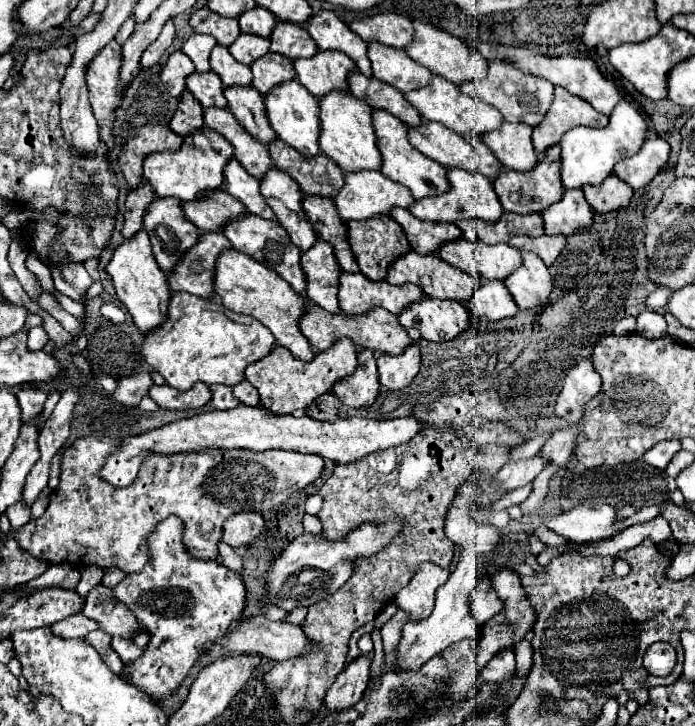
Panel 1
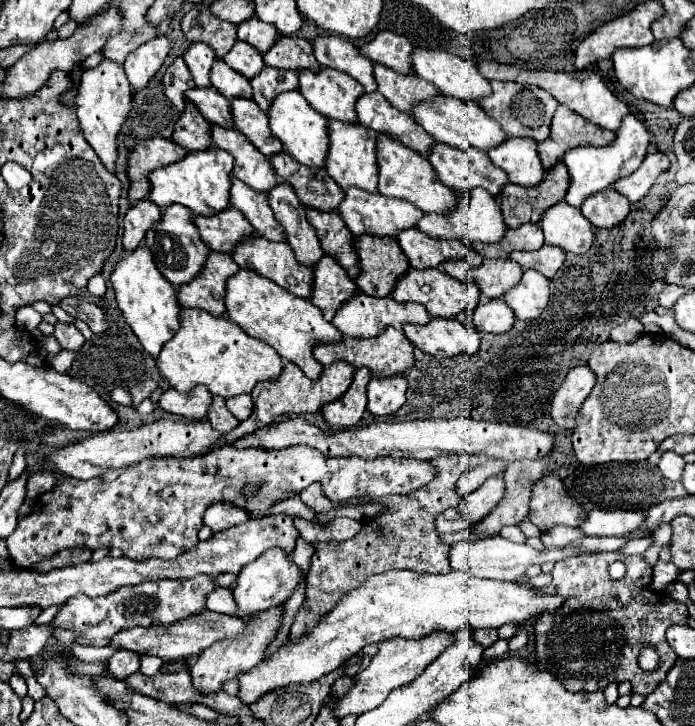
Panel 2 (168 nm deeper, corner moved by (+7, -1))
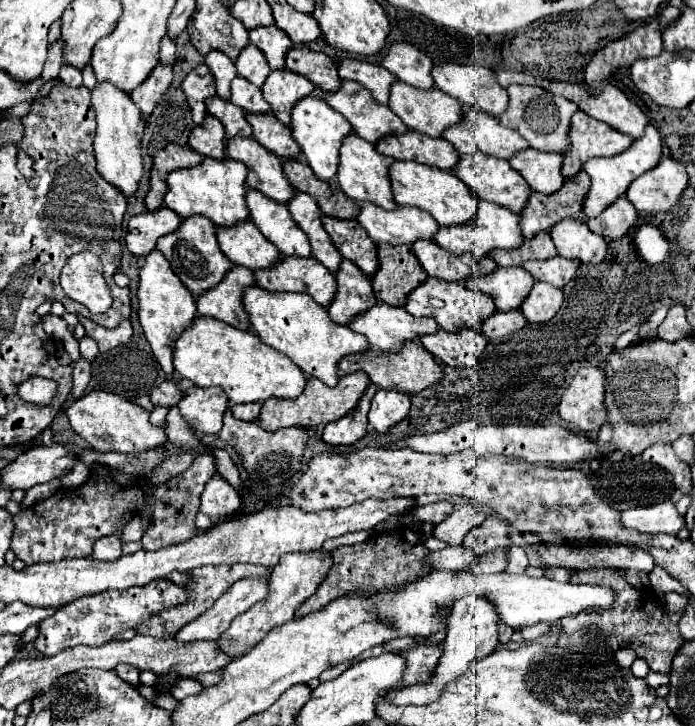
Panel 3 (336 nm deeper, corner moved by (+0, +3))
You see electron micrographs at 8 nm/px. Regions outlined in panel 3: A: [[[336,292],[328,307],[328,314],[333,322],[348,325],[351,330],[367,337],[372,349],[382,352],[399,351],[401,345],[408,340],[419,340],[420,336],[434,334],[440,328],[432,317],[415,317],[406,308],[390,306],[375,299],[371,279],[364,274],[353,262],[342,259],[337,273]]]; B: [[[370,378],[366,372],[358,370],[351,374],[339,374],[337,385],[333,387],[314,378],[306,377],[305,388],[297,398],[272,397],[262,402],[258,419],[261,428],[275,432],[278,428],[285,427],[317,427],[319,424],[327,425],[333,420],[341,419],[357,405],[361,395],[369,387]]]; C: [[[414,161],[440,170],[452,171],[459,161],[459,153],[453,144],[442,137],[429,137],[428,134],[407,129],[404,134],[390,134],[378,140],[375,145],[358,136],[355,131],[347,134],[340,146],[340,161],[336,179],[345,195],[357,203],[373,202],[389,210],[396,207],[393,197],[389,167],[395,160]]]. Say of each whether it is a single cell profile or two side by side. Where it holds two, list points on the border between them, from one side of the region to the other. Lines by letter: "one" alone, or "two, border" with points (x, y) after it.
A: two, border (377, 303), (358, 313), (348, 324)
B: one
C: two, border (375, 145), (374, 147), (378, 151), (395, 159)

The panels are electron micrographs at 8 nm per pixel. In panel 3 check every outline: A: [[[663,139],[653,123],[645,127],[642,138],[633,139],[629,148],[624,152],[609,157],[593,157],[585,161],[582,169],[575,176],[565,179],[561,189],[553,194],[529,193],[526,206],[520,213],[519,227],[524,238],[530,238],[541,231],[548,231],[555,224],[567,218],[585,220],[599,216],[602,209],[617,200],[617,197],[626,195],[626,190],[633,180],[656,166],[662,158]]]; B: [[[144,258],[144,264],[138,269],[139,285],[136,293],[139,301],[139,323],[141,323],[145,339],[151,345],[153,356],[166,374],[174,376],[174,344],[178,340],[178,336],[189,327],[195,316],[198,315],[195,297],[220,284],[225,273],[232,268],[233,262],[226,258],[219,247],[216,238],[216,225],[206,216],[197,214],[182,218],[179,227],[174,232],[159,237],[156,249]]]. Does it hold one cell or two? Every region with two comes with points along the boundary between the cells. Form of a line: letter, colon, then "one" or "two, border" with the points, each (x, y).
A: two, border (582, 168), (589, 179), (589, 187), (584, 194), (580, 206), (581, 214), (585, 218)
B: two, border (156, 249), (162, 253), (174, 274), (194, 297)

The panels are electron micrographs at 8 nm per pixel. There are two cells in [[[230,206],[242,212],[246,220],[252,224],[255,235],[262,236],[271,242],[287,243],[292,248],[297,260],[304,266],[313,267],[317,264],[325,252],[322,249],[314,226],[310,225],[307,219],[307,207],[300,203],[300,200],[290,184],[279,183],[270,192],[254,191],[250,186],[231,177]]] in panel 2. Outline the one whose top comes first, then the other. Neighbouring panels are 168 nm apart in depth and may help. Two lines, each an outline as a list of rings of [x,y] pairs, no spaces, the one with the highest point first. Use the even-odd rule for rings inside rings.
[[[231,177],[230,206],[242,212],[252,224],[255,235],[271,242],[287,243],[286,231],[274,216],[268,200],[268,193],[254,191],[250,186]]]
[[[280,182],[268,192],[268,200],[297,260],[304,266],[315,266],[325,252],[314,226],[308,222],[307,207],[300,203],[294,188]]]

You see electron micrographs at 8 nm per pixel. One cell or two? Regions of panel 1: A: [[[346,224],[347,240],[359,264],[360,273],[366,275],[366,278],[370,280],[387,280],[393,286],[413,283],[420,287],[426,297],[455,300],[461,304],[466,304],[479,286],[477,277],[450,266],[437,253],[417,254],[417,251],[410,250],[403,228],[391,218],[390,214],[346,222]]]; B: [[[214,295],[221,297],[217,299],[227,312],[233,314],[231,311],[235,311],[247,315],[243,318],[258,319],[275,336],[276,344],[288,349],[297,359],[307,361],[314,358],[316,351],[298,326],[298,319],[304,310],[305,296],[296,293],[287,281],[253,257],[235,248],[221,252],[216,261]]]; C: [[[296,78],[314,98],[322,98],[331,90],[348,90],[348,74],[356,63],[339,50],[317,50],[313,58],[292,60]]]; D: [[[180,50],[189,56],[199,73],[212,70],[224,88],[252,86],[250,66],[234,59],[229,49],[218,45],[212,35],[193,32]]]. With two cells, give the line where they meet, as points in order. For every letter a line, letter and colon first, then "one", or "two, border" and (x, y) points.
A: two, border (409, 250), (398, 255), (388, 265), (385, 275), (386, 279)
B: one
C: one
D: two, border (216, 44), (212, 47), (209, 54), (210, 69)

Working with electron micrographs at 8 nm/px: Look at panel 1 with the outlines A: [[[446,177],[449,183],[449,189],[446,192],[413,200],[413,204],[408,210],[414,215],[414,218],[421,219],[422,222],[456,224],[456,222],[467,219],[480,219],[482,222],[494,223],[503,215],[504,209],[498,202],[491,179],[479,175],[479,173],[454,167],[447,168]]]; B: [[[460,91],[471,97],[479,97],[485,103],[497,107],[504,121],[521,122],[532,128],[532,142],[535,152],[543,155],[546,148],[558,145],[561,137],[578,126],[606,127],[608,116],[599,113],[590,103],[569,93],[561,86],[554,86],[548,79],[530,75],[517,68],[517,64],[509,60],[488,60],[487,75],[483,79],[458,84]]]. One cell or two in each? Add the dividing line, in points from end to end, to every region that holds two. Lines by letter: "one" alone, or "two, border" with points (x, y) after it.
A: one
B: two, border (554, 86), (553, 98), (548, 109), (542, 119), (532, 128)

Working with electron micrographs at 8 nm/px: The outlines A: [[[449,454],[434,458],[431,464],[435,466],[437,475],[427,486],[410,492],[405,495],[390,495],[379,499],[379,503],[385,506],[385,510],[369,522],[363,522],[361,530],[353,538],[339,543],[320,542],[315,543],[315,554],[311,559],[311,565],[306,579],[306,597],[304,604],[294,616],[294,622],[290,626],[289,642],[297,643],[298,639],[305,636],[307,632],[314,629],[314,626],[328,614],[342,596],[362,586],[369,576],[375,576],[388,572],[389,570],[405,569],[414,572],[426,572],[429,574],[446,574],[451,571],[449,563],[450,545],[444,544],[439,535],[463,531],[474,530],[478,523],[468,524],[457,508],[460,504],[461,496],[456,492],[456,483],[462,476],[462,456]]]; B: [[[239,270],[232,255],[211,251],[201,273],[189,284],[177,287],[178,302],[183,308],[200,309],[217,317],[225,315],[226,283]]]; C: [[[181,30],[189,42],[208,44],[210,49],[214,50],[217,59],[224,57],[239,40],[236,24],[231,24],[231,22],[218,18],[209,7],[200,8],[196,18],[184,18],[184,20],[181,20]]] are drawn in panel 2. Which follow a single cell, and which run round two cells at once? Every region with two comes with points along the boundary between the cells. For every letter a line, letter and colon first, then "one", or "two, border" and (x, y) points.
A: two, border (454, 507), (447, 507), (433, 520), (433, 526), (439, 534)
B: one
C: one

